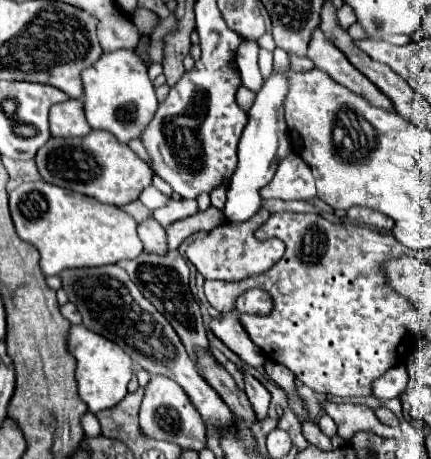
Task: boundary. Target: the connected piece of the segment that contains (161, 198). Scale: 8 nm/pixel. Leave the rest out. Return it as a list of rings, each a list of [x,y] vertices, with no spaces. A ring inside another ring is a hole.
[[[147,186],[147,188],[141,192],[139,200],[141,200],[149,210],[157,210],[157,208],[161,208],[165,202],[169,202],[169,200],[171,200],[171,196],[161,194],[155,186]]]

